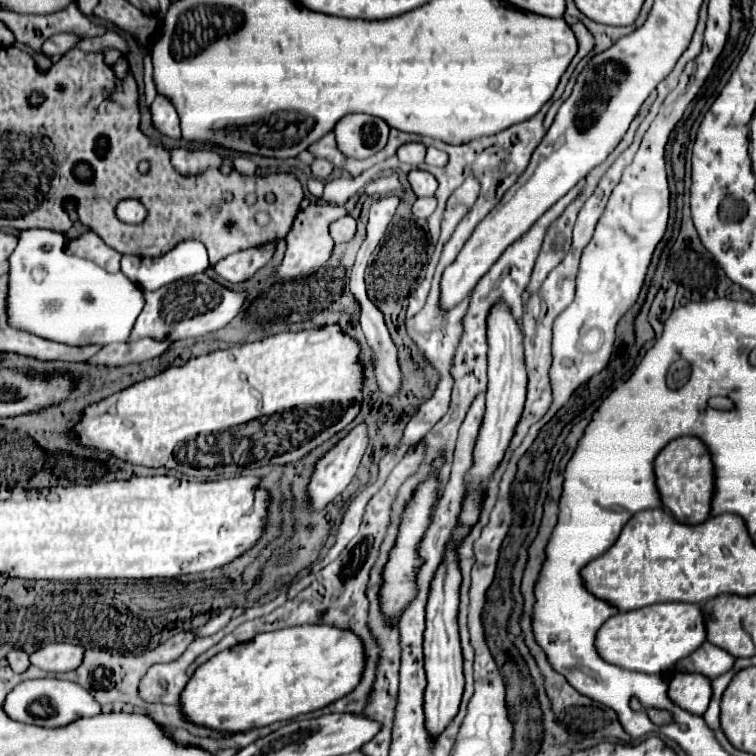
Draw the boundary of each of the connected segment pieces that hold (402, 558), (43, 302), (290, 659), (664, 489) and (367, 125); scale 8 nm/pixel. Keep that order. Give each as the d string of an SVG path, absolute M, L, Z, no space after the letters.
M430 477L424 485L420 485L414 501L408 505L406 509L406 515L402 519L402 525L400 525L400 535L396 539L396 545L390 553L390 561L384 569L384 585L382 585L382 591L380 591L380 601L382 601L382 609L386 615L400 615L404 611L404 607L412 601L414 597L414 591L416 591L416 583L414 583L414 575L416 575L416 567L420 565L420 559L418 559L418 543L422 541L424 537L424 531L430 523L428 515L430 515L430 509L436 501L436 489L438 489L438 479L436 477Z
M28 229L18 237L18 247L10 255L10 289L8 289L8 315L10 325L54 339L68 345L92 345L92 343L116 343L130 337L136 317L142 313L146 299L140 285L130 281L124 273L108 273L88 259L66 255L62 249L64 235L50 229Z
M318 623L260 633L248 643L220 651L196 669L182 693L182 713L218 731L240 733L264 727L346 697L362 681L364 667L364 643L350 629Z
M678 437L662 449L662 453L654 461L656 485L662 495L666 507L670 507L672 515L680 523L704 523L710 517L712 499L714 499L714 463L706 443L698 437Z
M348 113L334 127L338 149L354 159L366 159L384 149L388 131L384 119L366 113Z

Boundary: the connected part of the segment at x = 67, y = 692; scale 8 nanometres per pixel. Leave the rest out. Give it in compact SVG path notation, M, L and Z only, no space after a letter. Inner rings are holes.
M34 679L34 681L22 681L18 687L10 691L4 703L4 711L20 723L32 723L40 727L64 727L80 717L92 717L102 713L100 703L72 681L60 681L60 679Z

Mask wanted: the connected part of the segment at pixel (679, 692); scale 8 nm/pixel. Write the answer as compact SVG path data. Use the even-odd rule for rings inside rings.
M676 673L670 679L668 697L682 709L704 715L712 699L712 681L702 673Z

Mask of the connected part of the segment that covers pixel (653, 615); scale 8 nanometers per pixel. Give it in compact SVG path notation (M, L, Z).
M658 603L610 617L598 633L598 651L608 663L642 673L664 673L680 659L692 655L706 641L706 623L700 605Z

